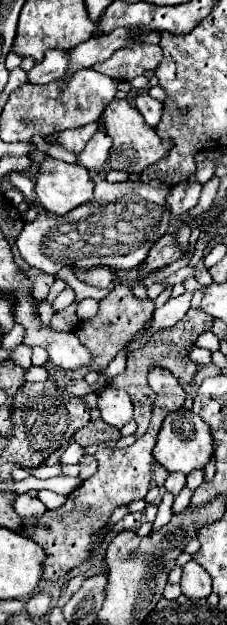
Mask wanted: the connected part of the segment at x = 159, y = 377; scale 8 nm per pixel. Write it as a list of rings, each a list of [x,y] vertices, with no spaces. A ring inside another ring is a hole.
[[[152,368],[148,382],[152,386],[152,390],[158,394],[156,402],[154,402],[154,412],[152,412],[152,420],[150,420],[150,428],[146,430],[146,434],[142,438],[138,438],[132,446],[122,448],[122,450],[112,450],[112,448],[104,448],[102,444],[92,444],[86,446],[86,452],[92,454],[98,460],[98,470],[94,476],[90,476],[88,480],[84,480],[68,498],[66,504],[58,510],[48,510],[44,516],[40,518],[24,518],[22,520],[22,528],[24,532],[30,534],[30,538],[40,544],[46,552],[46,568],[44,568],[44,578],[46,580],[58,580],[60,576],[64,576],[66,572],[70,572],[72,568],[80,566],[82,562],[86,562],[90,558],[90,544],[92,544],[92,536],[102,530],[110,518],[110,514],[122,506],[128,504],[130,500],[142,500],[150,488],[150,480],[152,480],[152,448],[156,446],[156,438],[158,432],[162,428],[164,418],[176,410],[184,406],[186,394],[184,388],[178,384],[178,380],[164,368]]]

